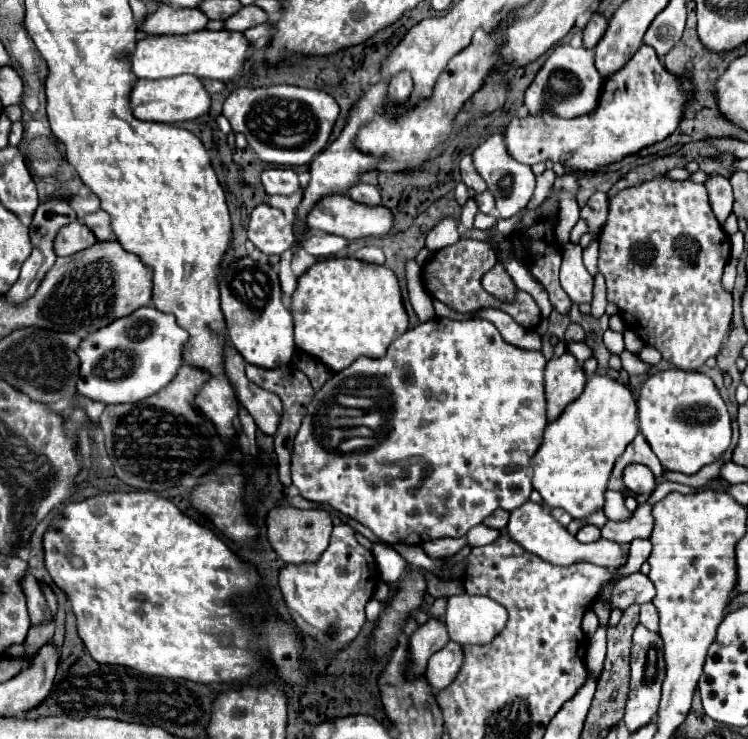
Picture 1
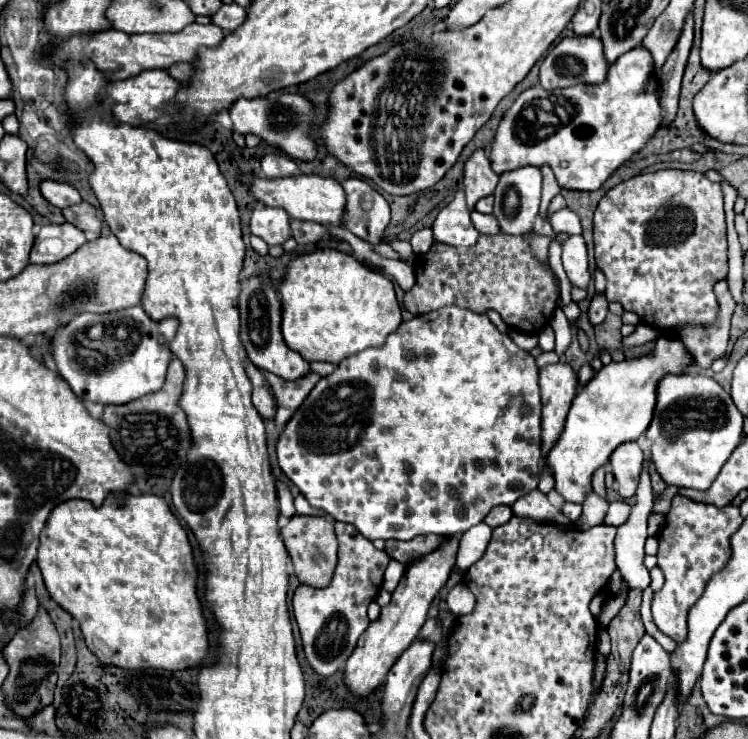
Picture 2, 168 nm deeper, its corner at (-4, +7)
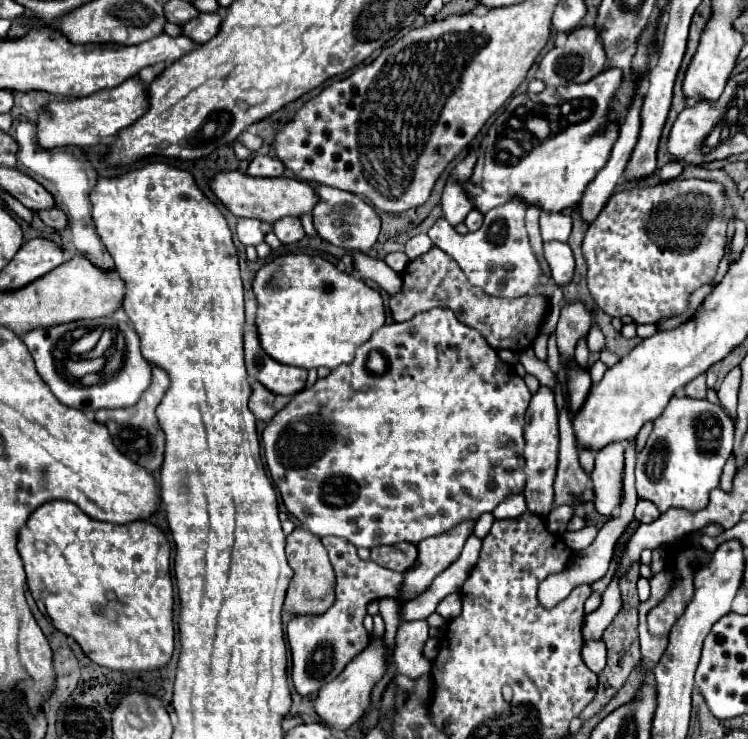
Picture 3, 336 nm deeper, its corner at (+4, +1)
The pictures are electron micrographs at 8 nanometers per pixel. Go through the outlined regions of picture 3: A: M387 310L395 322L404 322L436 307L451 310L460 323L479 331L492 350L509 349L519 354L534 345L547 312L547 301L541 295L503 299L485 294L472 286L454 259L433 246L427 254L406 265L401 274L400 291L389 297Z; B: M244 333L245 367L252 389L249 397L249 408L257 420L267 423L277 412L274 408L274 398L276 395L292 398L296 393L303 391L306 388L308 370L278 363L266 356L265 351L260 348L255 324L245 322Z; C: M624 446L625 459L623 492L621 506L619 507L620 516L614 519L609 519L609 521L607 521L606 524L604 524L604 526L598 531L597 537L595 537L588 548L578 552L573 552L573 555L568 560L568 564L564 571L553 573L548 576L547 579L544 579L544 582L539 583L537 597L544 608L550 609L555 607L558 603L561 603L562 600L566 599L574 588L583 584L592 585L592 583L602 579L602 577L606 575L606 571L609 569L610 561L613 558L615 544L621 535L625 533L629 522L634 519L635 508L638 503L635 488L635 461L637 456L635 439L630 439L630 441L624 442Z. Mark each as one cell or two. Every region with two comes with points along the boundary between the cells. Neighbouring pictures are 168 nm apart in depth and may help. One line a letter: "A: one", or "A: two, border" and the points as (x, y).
A: one
B: two, border (251, 381), (258, 380), (275, 395)
C: one

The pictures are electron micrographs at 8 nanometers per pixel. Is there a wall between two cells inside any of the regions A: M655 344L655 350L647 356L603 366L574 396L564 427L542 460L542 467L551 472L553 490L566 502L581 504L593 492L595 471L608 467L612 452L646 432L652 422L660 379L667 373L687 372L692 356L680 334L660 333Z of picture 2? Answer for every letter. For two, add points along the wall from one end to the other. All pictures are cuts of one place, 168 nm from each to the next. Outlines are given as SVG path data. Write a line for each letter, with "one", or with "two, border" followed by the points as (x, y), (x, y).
A: one

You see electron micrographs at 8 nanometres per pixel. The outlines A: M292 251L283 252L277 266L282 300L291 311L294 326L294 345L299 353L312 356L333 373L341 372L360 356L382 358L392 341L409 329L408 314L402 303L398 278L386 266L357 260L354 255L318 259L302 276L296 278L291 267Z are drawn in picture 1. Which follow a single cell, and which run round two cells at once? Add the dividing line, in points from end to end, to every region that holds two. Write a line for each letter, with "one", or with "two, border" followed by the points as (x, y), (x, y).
A: two, border (297, 278), (291, 293), (288, 308)

